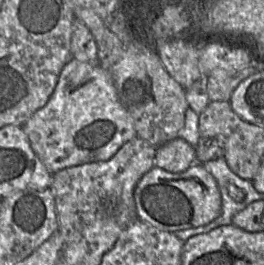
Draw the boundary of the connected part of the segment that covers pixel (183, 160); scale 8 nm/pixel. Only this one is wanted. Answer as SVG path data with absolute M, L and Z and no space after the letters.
M179 137L157 147L154 158L156 167L172 173L184 172L195 162L195 147Z

